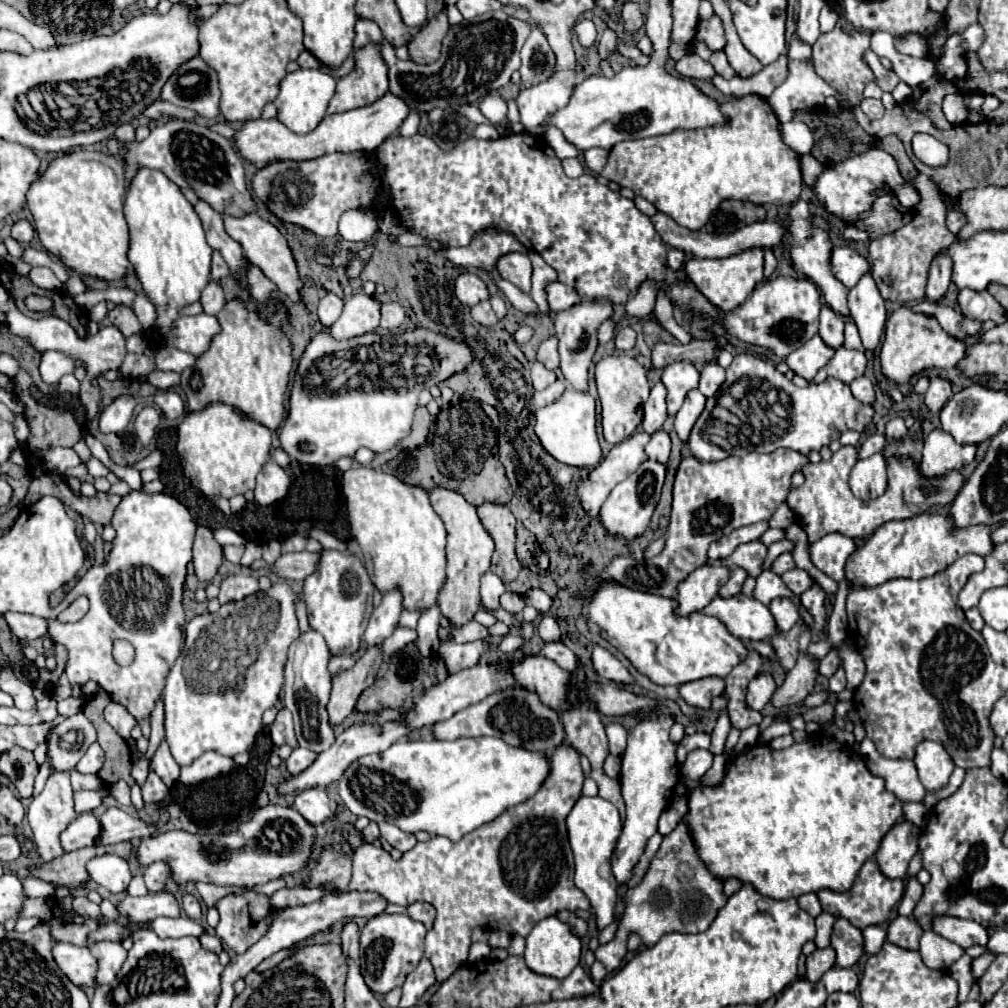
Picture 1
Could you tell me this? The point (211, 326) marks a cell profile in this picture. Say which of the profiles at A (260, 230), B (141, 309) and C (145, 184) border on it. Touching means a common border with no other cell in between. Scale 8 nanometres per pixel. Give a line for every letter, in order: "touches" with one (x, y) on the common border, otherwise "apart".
A: apart
B: apart
C: touches (170, 330)

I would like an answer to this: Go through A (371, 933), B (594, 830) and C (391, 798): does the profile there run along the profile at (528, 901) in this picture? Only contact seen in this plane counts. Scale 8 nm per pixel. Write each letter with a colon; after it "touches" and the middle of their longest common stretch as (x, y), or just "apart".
A: touches (423, 944)
B: touches (567, 837)
C: touches (501, 813)

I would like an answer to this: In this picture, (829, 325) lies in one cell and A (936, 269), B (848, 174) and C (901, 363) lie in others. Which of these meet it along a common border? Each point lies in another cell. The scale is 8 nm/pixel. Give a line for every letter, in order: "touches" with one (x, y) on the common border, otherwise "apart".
A: apart
B: apart
C: apart

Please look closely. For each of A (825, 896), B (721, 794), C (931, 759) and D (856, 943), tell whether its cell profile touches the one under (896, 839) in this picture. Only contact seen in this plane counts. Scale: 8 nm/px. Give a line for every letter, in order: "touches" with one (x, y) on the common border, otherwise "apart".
A: touches (884, 874)
B: touches (884, 836)
C: apart
D: apart

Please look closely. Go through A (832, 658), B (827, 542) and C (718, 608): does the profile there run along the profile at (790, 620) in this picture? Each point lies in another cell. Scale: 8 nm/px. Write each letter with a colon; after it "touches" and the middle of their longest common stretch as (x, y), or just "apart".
A: apart
B: apart
C: touches (773, 618)

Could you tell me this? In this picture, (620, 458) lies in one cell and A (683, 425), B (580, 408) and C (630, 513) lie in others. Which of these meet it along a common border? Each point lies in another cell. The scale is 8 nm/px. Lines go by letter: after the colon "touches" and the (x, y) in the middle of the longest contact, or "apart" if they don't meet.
A: apart
B: touches (596, 464)
C: touches (616, 484)

